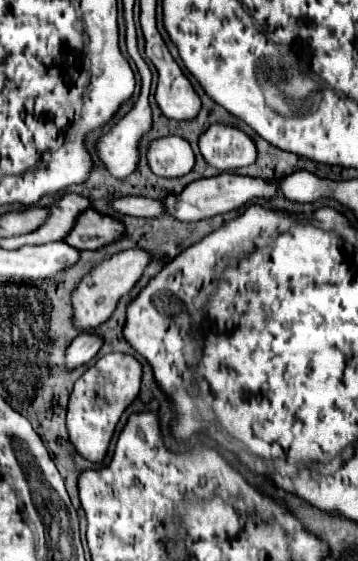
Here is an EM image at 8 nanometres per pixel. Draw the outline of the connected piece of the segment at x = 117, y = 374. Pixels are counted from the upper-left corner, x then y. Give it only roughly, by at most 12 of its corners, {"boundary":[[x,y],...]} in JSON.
{"boundary":[[106,354],[74,384],[66,428],[74,450],[104,460],[142,366]]}

